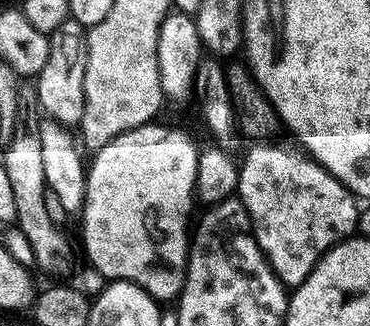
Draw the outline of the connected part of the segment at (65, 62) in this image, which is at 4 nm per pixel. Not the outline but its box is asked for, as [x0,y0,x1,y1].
[34,18,87,127]

